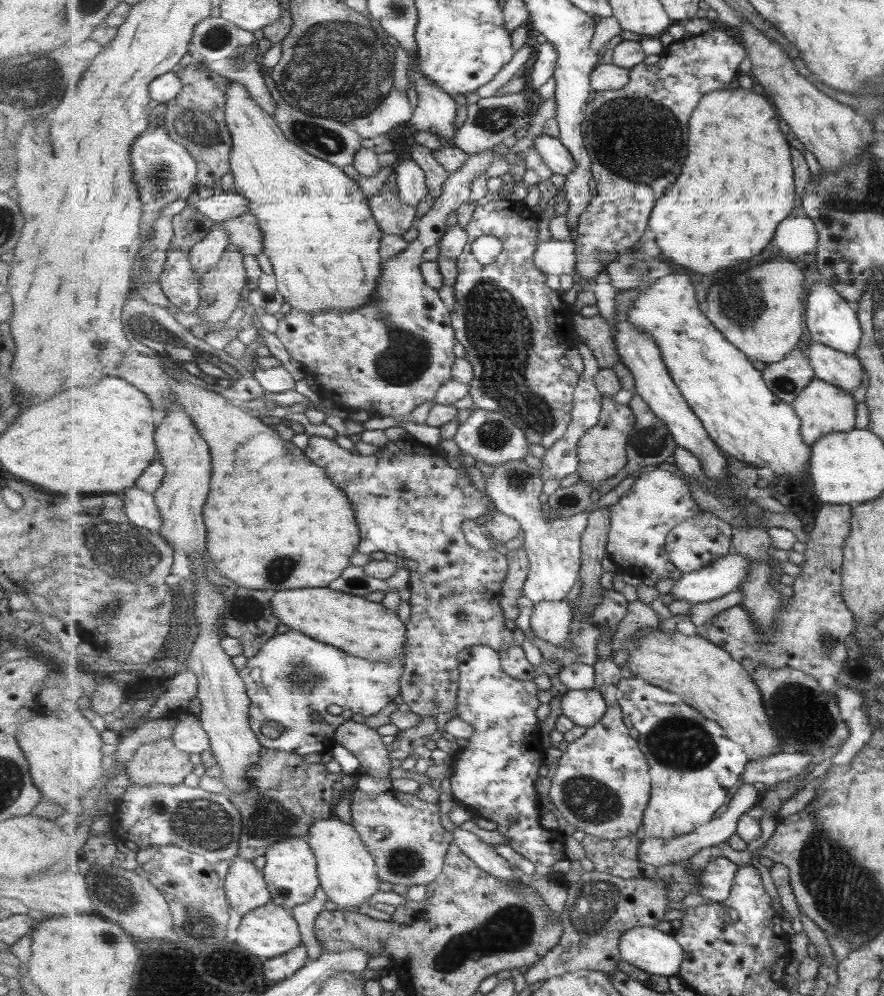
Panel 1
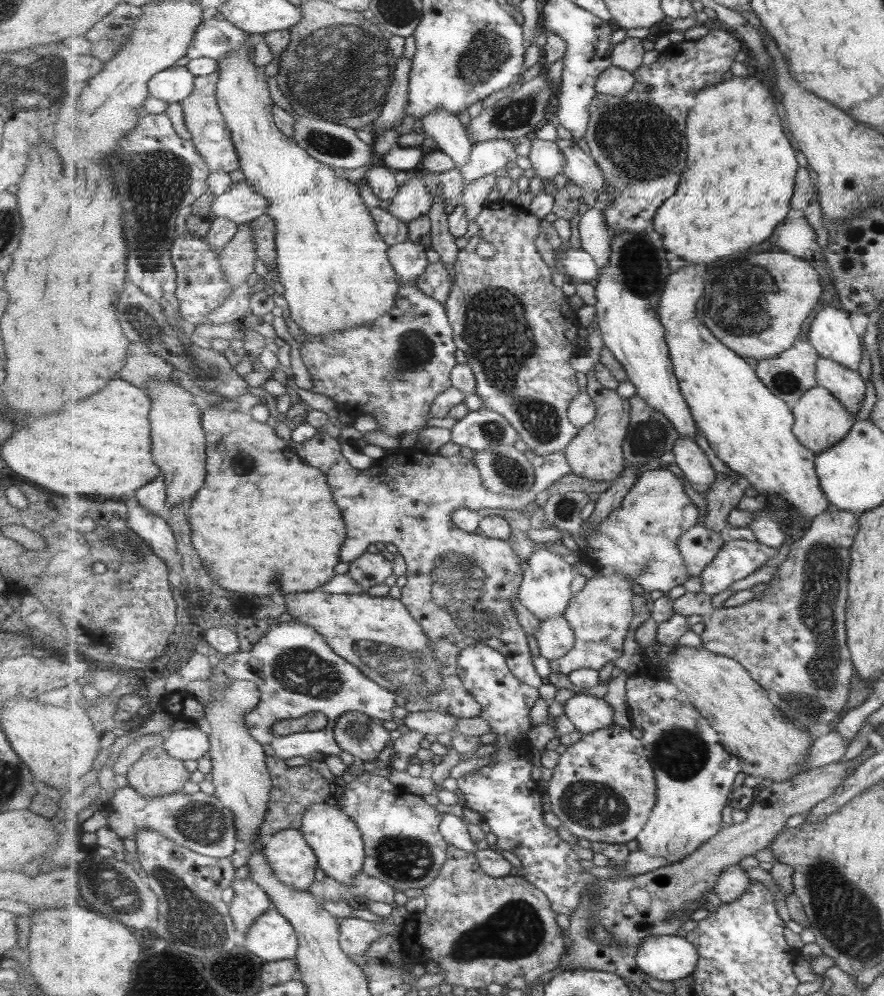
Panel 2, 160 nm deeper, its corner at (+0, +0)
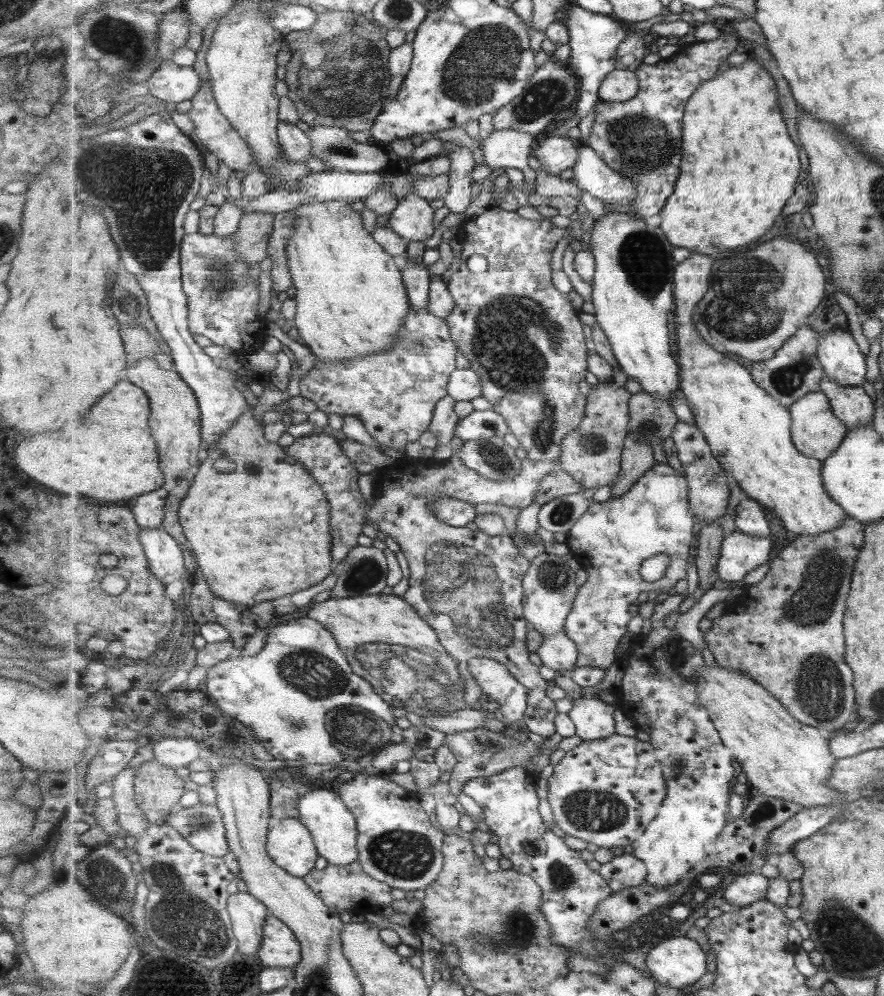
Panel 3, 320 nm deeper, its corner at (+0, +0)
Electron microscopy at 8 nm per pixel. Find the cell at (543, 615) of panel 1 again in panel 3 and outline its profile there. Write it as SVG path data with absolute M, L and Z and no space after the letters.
M565 631L544 638L537 653L543 665L554 670L556 674L567 675L576 668L580 655L577 644Z

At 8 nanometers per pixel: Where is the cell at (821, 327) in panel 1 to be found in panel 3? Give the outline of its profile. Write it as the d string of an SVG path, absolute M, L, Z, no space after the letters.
M832 329L821 339L818 355L829 378L841 386L863 386L867 378L866 355L849 329Z

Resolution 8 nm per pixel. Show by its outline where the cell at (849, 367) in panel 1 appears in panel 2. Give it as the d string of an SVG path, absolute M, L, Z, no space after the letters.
M820 356L818 360L818 386L831 391L839 402L854 415L857 420L860 408L863 406L867 383L861 374L853 371L830 358Z

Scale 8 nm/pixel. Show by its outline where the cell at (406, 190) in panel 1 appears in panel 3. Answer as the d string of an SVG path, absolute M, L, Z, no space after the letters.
M408 194L389 218L391 229L410 244L425 243L435 234L435 209L418 194Z

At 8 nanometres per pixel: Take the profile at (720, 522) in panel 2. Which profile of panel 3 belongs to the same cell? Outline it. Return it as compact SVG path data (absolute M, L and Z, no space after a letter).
M719 519L703 525L699 532L696 567L698 568L699 587L704 594L715 588L719 581L717 566L722 555L722 546L727 535L719 526Z

